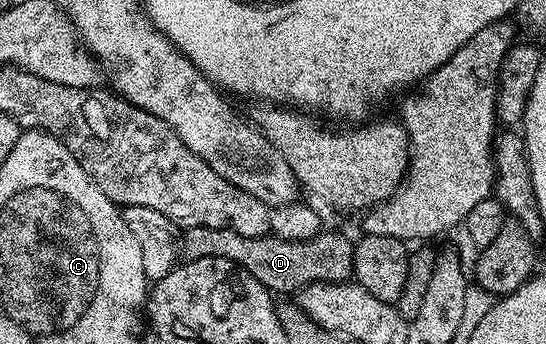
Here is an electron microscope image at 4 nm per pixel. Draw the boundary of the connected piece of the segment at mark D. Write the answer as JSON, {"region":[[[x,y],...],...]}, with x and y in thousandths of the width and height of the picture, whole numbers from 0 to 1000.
{"region":[[[342,660],[335,680],[335,741],[341,756],[408,747],[443,776],[495,852],[542,852],[566,823],[630,823],[647,794],[648,698],[603,666],[590,669],[586,683],[568,695],[509,695],[498,677],[482,689],[445,689],[445,677],[430,677],[421,660]]]}

